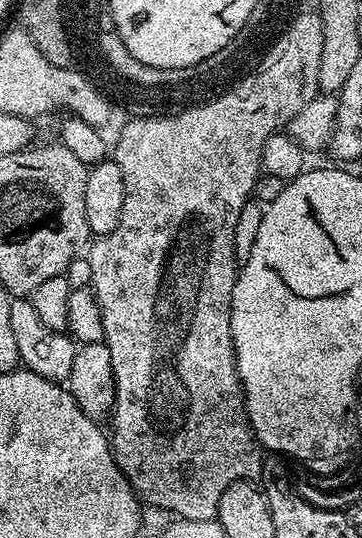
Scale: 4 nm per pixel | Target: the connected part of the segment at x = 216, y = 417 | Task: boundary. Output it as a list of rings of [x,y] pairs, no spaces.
[[[313,16],[302,17],[294,24],[290,33],[283,37],[274,49],[274,53],[266,59],[264,71],[258,81],[252,85],[248,95],[243,91],[230,91],[218,95],[205,105],[196,106],[192,113],[185,116],[160,118],[144,118],[143,121],[129,119],[126,126],[118,133],[118,146],[113,146],[112,159],[120,167],[124,175],[124,211],[120,211],[120,227],[108,235],[97,238],[89,246],[88,258],[92,267],[90,285],[94,290],[94,298],[102,312],[104,335],[108,351],[112,355],[112,375],[114,376],[114,407],[108,421],[108,429],[112,434],[114,462],[120,467],[123,475],[130,480],[130,486],[143,502],[155,505],[158,509],[167,509],[174,513],[175,518],[183,521],[213,521],[217,518],[220,507],[220,495],[228,491],[228,487],[237,481],[257,482],[262,475],[263,450],[260,448],[254,429],[246,414],[246,395],[242,392],[242,384],[238,382],[238,368],[234,358],[232,343],[232,327],[230,326],[230,300],[234,284],[238,278],[240,262],[234,257],[234,240],[236,239],[236,223],[240,219],[240,211],[244,203],[251,200],[254,185],[258,182],[262,169],[262,148],[272,134],[285,130],[294,116],[298,116],[304,107],[318,96],[318,80],[320,79],[320,54],[324,52],[324,27],[322,20]]]

